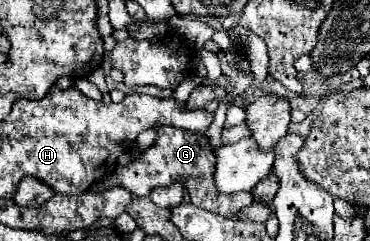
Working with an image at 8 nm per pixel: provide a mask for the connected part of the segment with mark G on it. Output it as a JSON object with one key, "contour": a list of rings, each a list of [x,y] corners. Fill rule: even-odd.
{"contour":[[[155,127],[155,129],[159,133],[157,143],[145,149],[139,157],[131,159],[129,165],[115,169],[117,179],[121,179],[121,185],[127,191],[131,191],[135,197],[149,197],[153,187],[169,187],[175,181],[181,181],[191,197],[191,203],[197,203],[197,207],[205,207],[213,213],[231,219],[235,219],[243,207],[253,203],[251,192],[225,195],[215,189],[215,151],[205,135],[189,133],[173,127]]]}

